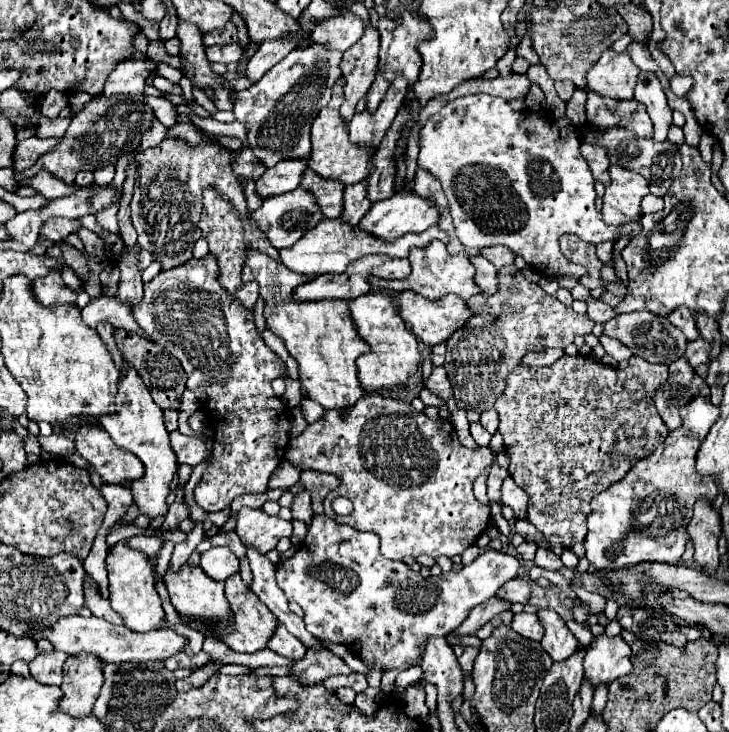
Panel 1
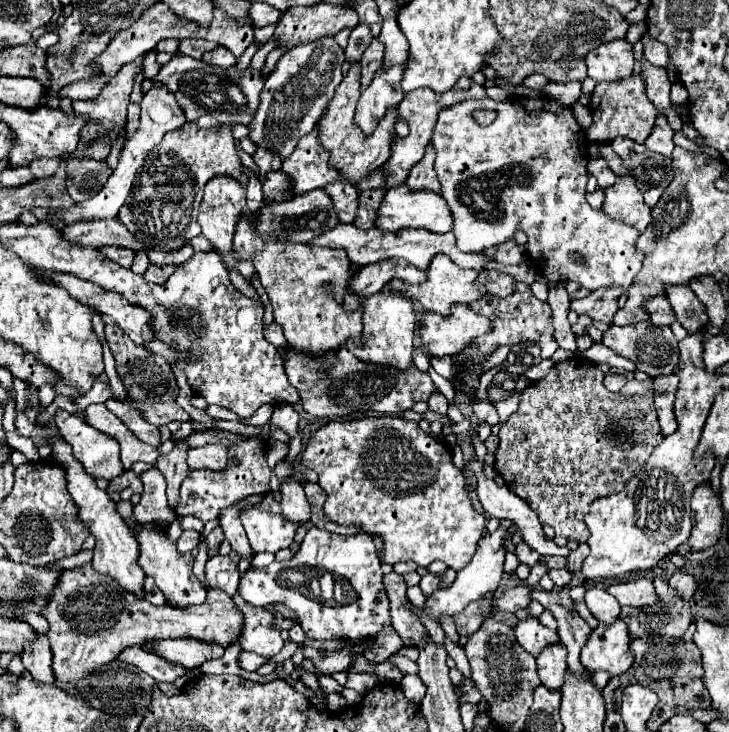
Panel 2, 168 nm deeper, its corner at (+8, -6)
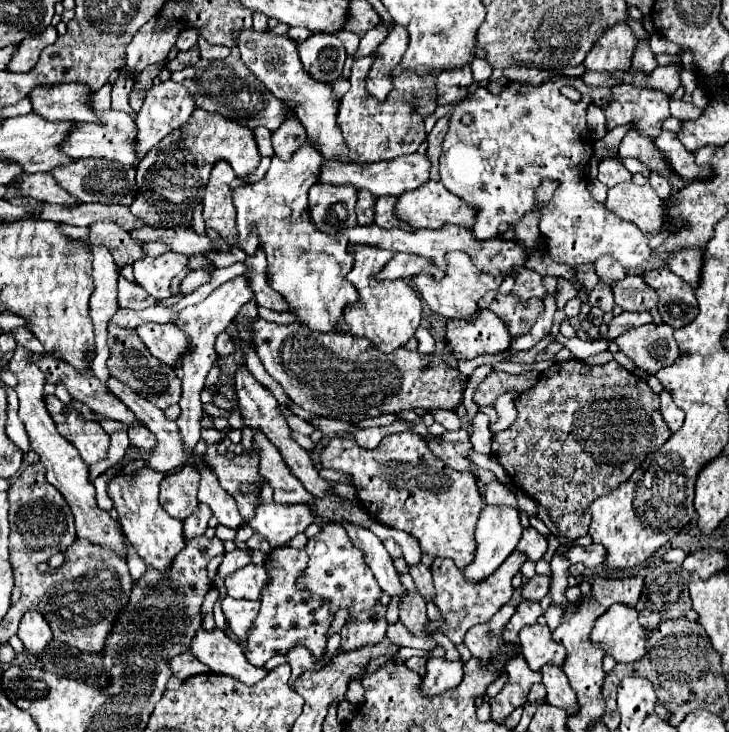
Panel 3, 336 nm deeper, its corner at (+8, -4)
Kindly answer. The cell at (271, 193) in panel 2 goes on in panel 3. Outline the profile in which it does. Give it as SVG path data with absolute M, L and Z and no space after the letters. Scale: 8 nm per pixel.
M303 143L289 161L273 157L271 167L261 181L233 189L233 203L241 239L247 237L245 233L249 233L257 221L259 241L263 243L269 261L269 285L287 299L291 311L303 325L317 331L337 331L335 325L343 315L343 307L357 301L359 295L345 277L354 262L353 254L347 250L348 239L344 235L321 233L309 215L307 193L309 187L319 181L321 167L323 157L311 143Z

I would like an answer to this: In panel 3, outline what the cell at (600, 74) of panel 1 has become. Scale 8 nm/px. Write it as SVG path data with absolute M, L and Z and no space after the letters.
M617 23L609 27L587 53L583 65L589 71L621 71L631 67L631 57L637 45L637 37L633 35L627 23Z

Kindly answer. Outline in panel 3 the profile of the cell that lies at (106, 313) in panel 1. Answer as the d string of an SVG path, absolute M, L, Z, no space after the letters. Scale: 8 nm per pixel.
M239 275L227 283L223 283L221 287L217 287L205 301L193 305L193 307L187 307L183 309L179 315L177 315L177 327L181 331L185 331L189 337L191 337L191 361L187 361L187 365L183 365L181 369L181 381L183 381L183 393L181 393L181 401L179 401L179 407L181 407L181 415L177 417L177 425L181 429L181 437L185 441L185 445L191 445L191 449L199 443L199 433L201 433L201 419L205 415L203 407L201 407L201 391L203 391L203 383L205 383L205 377L209 373L209 369L213 367L213 363L217 361L217 353L215 353L215 337L217 333L225 331L227 325L231 325L231 321L239 315L239 309L253 301L255 299L255 293L253 289L249 287L249 277L247 275Z

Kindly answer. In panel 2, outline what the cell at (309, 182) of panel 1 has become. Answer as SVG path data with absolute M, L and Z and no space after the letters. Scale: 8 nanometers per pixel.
M333 181L329 185L323 187L323 191L331 197L337 219L341 223L353 223L355 219L355 211L357 211L357 187L351 183L341 183L341 181Z

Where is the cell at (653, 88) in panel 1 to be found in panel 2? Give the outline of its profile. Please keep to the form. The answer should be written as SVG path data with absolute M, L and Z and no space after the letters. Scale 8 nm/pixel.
M661 113L661 115L657 115L657 119L655 119L655 127L653 127L653 131L651 131L651 135L647 137L647 141L645 141L645 145L651 149L651 151L655 151L655 153L661 153L661 155L665 155L665 157L671 157L671 151L673 151L673 131L671 131L671 127L669 127L669 123L667 123L667 117Z

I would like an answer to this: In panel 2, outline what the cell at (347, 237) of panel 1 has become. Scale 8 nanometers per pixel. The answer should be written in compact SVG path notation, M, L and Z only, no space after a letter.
M339 223L333 229L325 231L323 235L315 237L309 245L319 245L319 247L329 247L329 249L345 249L347 257L351 263L355 265L369 265L369 263L377 263L383 259L405 259L409 261L413 267L425 271L427 263L437 255L437 253L447 253L459 267L469 267L475 271L485 269L485 263L489 261L485 255L479 253L461 253L455 247L455 237L451 233L431 233L431 231L423 231L423 229L407 229L407 231L363 231L357 229L355 225L347 225L347 223Z

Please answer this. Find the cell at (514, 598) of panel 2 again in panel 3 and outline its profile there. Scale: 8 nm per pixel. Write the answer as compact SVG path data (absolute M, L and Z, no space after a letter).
M535 575L535 577L529 579L529 583L523 587L521 597L523 597L523 599L541 601L541 599L549 593L549 583L551 583L551 577L549 577L549 575Z

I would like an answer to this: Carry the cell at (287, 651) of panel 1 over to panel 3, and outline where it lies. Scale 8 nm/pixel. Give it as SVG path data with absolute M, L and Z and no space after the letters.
M225 597L221 609L225 613L225 619L229 621L231 631L237 635L237 639L243 641L243 637L247 637L247 625L251 625L251 621L259 613L259 601Z

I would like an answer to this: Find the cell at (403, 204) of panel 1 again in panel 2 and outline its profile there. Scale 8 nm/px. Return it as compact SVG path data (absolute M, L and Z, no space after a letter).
M407 185L387 189L379 209L375 227L381 231L401 231L401 229L427 229L431 233L447 233L451 229L451 211L443 197L433 191L409 191Z

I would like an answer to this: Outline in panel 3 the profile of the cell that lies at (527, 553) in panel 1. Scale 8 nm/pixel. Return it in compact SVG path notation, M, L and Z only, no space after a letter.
M527 527L527 529L523 529L517 551L525 553L531 561L539 561L547 551L547 539L535 527Z

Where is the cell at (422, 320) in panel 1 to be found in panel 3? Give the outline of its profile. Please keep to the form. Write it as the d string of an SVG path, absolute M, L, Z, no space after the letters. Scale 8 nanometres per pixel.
M481 311L475 319L451 319L447 325L447 355L453 359L473 359L477 355L503 353L511 345L511 333L493 311Z

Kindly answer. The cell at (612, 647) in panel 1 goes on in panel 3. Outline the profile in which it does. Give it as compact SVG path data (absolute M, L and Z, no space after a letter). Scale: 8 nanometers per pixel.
M611 605L593 627L593 643L603 645L605 653L617 663L639 661L647 653L645 643L651 631L637 621L637 615L633 607Z

